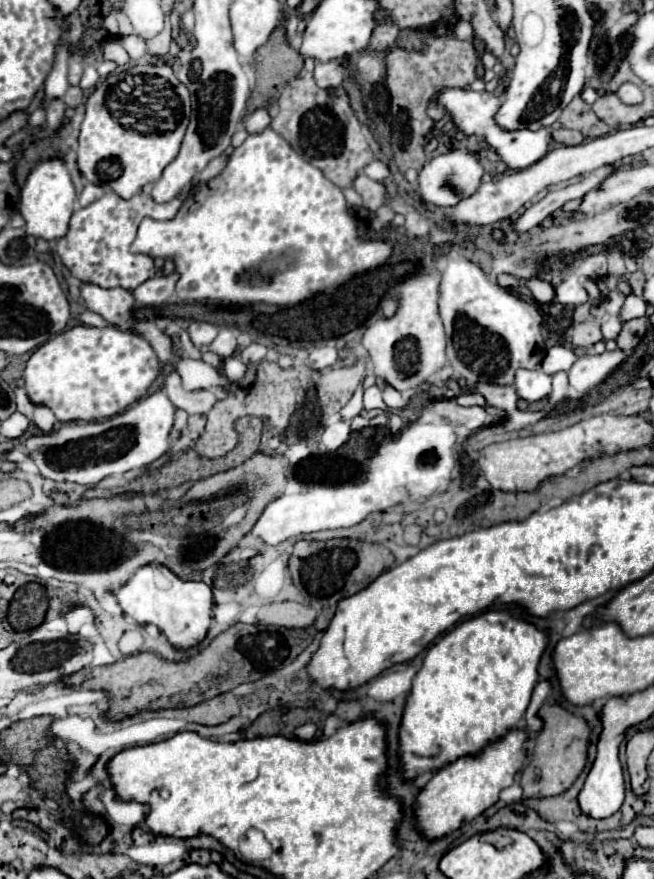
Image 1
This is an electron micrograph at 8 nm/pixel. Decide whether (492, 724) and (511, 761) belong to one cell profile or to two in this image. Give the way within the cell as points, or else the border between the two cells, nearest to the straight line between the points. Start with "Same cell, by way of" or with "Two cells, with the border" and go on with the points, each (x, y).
Two cells, with the border (483, 749), (483, 746), (486, 746), (487, 742), (495, 741), (495, 738), (502, 737), (503, 734), (506, 734), (507, 730), (516, 727)

